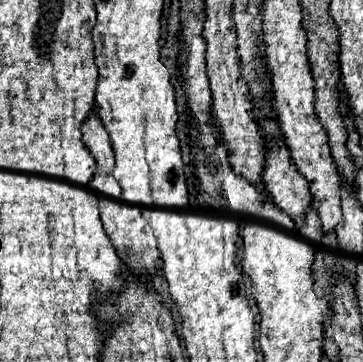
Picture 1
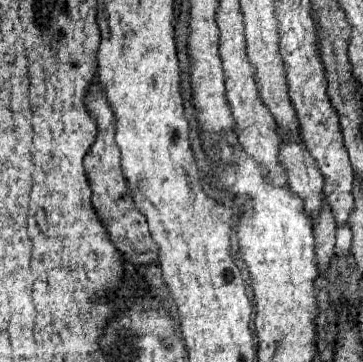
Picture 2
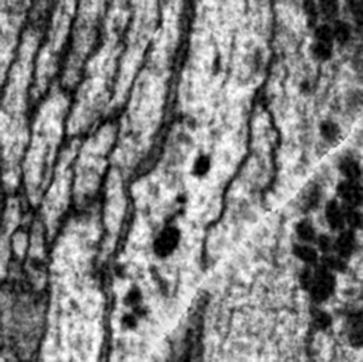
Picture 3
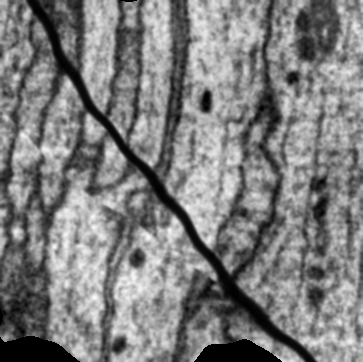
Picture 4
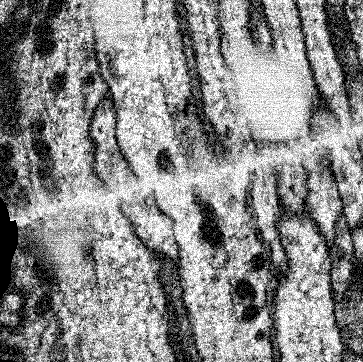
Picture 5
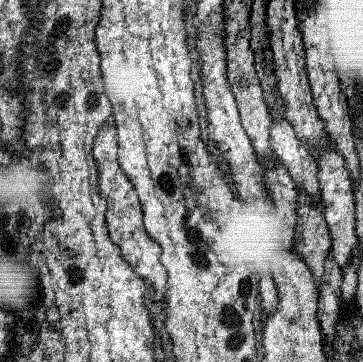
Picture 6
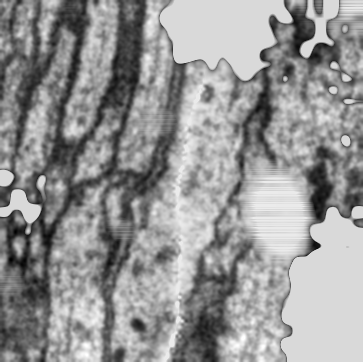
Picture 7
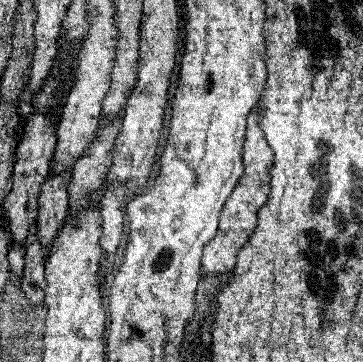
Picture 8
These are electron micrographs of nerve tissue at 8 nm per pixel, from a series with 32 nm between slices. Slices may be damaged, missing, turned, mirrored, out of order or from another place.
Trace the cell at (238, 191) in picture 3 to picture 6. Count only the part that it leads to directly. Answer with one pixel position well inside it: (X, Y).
(125, 221)

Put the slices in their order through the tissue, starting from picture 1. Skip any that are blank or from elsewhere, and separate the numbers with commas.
1, 2, 4, 7, 8, 3, 5, 6

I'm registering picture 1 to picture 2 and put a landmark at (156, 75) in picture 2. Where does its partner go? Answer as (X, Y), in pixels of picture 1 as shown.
(154, 113)

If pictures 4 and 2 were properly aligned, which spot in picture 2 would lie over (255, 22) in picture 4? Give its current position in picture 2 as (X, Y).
(110, 8)

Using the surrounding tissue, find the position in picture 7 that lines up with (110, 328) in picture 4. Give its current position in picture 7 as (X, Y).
(111, 338)

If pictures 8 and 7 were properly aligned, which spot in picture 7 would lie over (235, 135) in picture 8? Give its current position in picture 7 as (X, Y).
(234, 141)

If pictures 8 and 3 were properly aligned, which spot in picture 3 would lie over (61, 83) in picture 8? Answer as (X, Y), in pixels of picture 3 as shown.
(79, 43)

